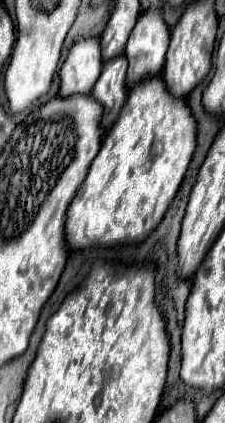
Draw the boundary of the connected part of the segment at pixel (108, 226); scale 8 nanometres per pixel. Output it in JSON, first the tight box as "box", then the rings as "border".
{"box":[65,76,195,250],"border":[[[147,76],[147,80],[135,84],[129,92],[123,112],[119,112],[119,120],[105,136],[85,182],[81,184],[69,206],[65,224],[67,244],[71,248],[81,250],[93,244],[111,246],[111,244],[143,242],[161,222],[165,210],[175,198],[193,152],[195,152],[195,118],[185,100],[171,96],[159,76]]]}

